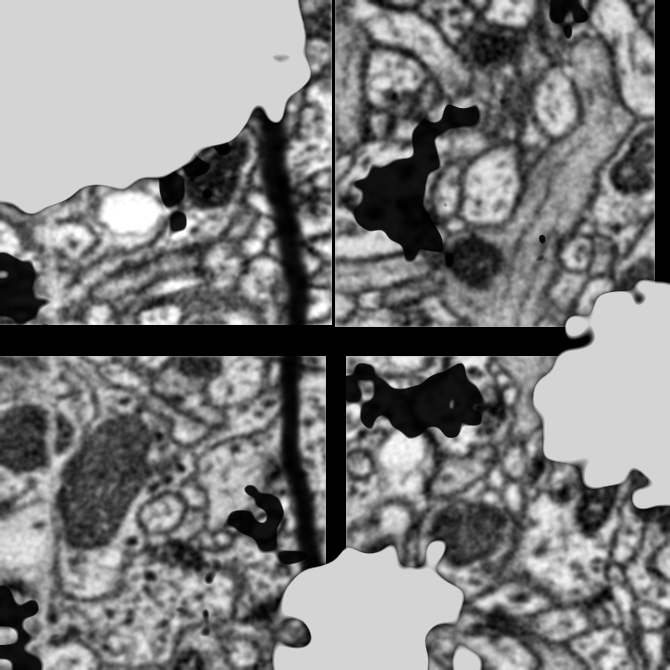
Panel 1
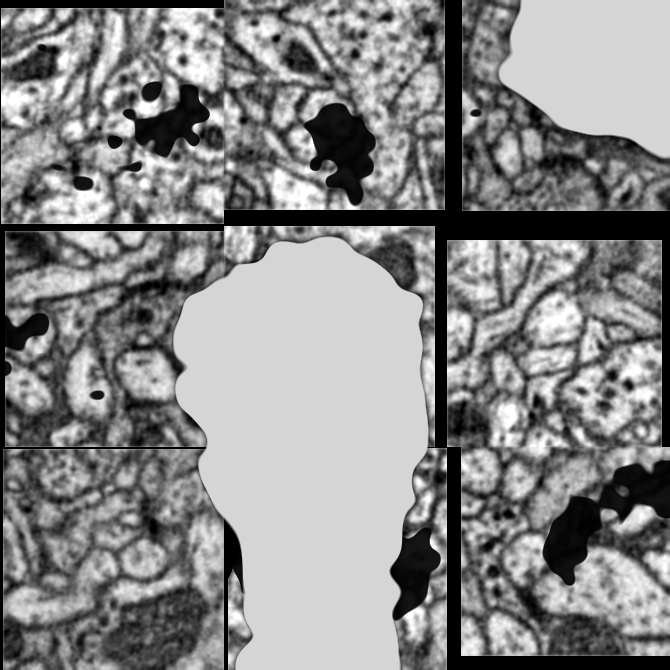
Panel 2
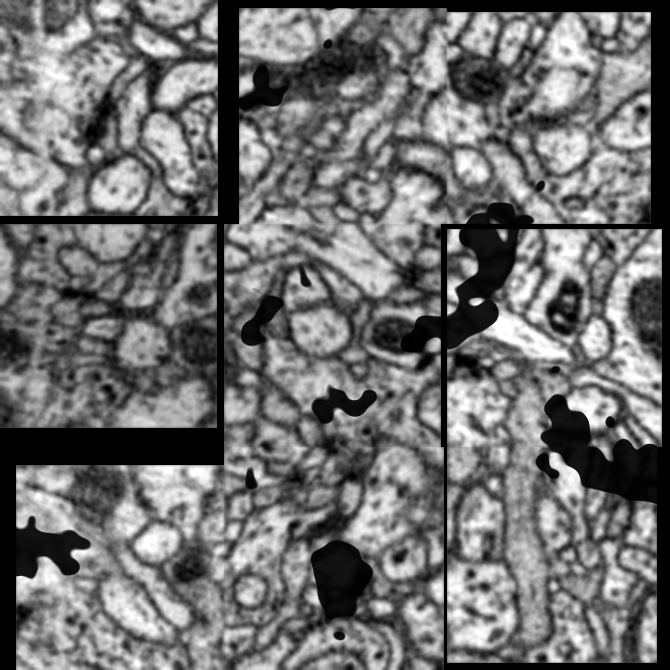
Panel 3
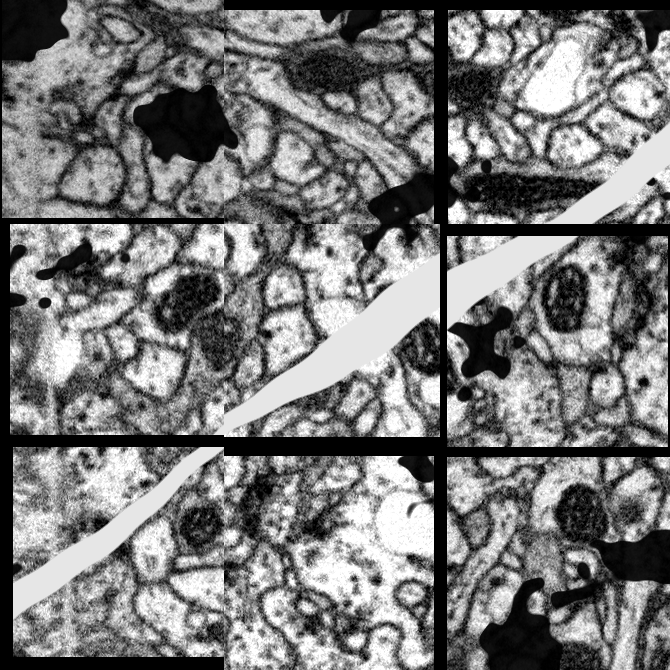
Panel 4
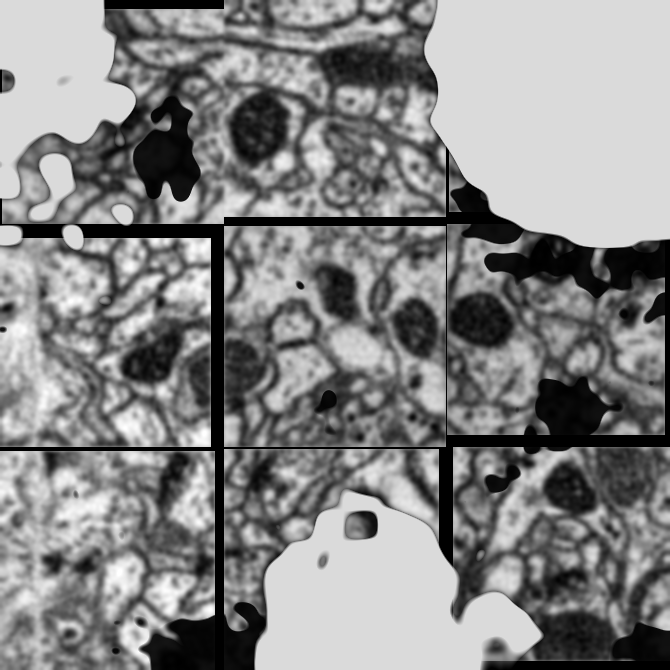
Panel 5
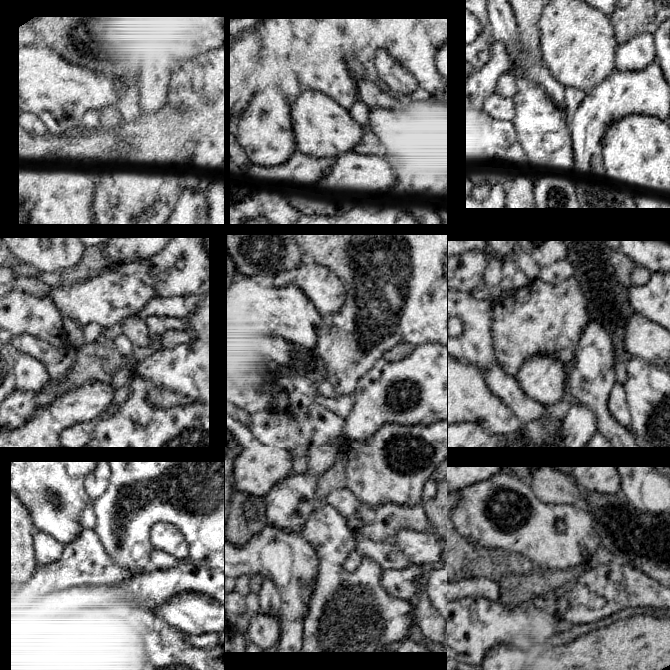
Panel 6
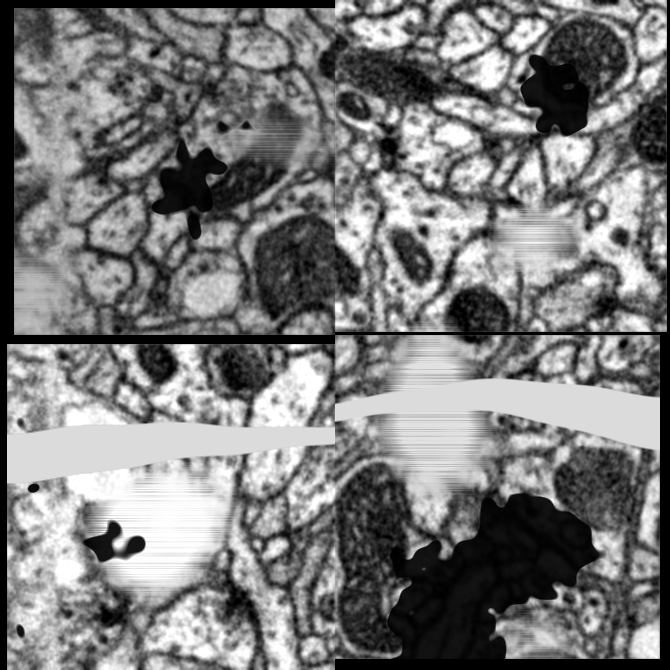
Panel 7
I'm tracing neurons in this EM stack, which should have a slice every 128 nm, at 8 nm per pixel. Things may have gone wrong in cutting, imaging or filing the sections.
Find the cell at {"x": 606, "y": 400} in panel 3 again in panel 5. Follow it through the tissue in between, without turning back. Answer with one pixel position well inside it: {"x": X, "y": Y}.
{"x": 556, "y": 481}

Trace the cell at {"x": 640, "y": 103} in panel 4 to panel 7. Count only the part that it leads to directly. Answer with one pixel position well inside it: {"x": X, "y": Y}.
{"x": 653, "y": 36}

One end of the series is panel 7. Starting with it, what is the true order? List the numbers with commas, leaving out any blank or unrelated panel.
7, 6, 5, 4, 3, 2, 1

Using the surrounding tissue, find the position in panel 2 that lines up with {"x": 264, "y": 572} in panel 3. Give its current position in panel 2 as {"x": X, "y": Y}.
{"x": 551, "y": 199}

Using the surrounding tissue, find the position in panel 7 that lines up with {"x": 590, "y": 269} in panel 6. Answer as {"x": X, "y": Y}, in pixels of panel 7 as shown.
{"x": 403, "y": 80}

